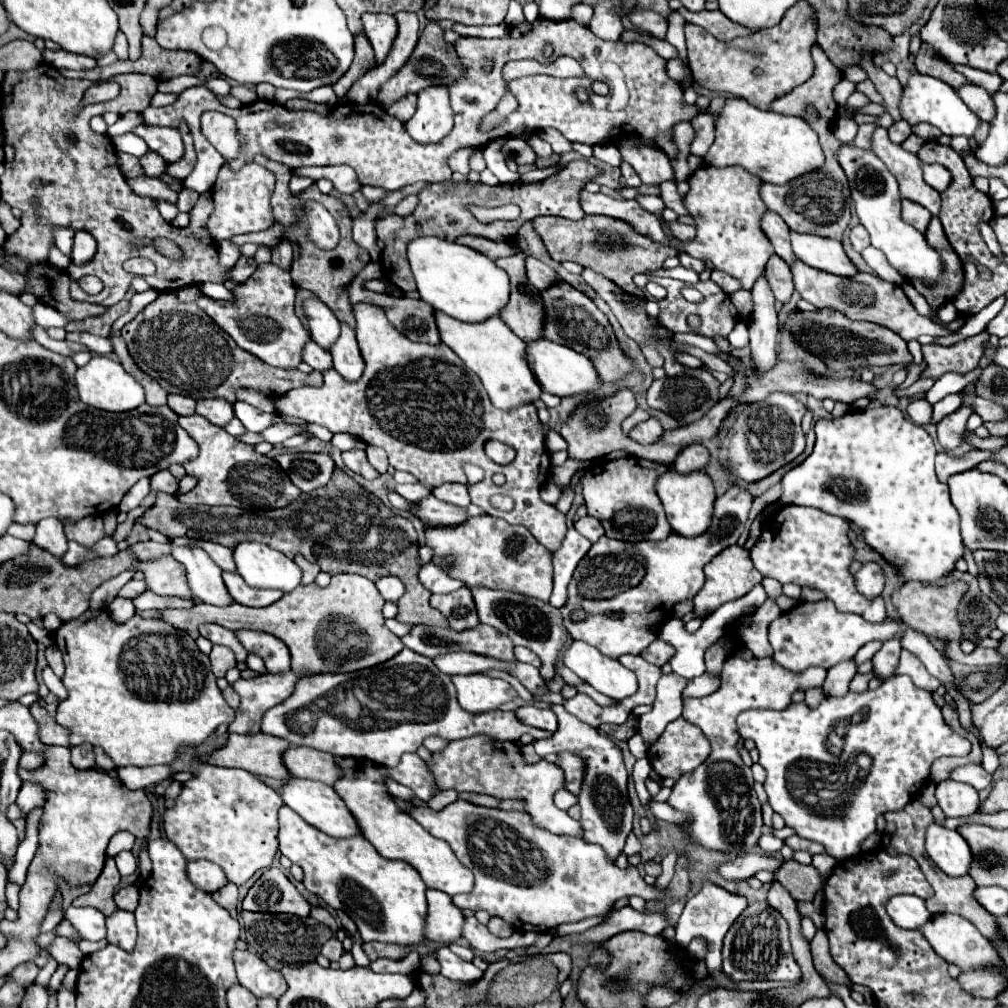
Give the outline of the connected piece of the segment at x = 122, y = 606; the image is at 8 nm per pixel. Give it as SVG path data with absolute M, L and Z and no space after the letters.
M115 597L113 603L109 605L109 613L117 619L117 621L127 621L129 617L135 615L135 607L133 607L133 599L119 599Z

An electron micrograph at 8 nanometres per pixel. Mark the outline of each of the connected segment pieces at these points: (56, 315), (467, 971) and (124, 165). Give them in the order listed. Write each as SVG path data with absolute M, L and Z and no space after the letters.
M39 303L39 305L33 307L33 317L35 317L37 325L41 325L43 329L49 329L49 327L65 327L67 323L71 323L71 319L65 319L65 315L61 315L61 311L53 311L45 303Z
M433 947L431 953L435 953L437 961L441 963L441 975L459 981L461 985L469 985L477 979L481 979L483 971L477 969L473 963L463 961L461 957L457 957L455 953L451 953L449 947Z
M119 153L117 159L119 159L119 167L121 167L121 173L125 175L125 179L145 177L145 173L141 171L141 161L139 161L139 157L129 155L129 153Z

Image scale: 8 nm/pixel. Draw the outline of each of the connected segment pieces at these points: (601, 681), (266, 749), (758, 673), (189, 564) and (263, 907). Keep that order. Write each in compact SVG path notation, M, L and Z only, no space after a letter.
M573 641L565 649L563 663L599 693L617 701L631 697L637 691L637 677L633 671L619 661L601 655L595 647L583 641Z
M257 733L253 737L229 735L229 741L223 749L203 755L201 759L219 767L245 769L257 777L289 779L289 771L285 771L285 763L281 759L283 751L289 747L289 741L265 733Z
M731 655L723 665L721 687L715 693L699 699L683 699L683 717L689 723L695 723L713 747L711 757L703 765L693 773L683 775L673 785L673 793L667 801L675 811L689 815L687 821L677 825L689 843L721 851L731 859L753 851L763 827L761 803L753 791L751 769L741 761L741 755L735 749L735 743L739 741L735 717L747 709L785 709L795 691L821 687L825 675L827 671L823 667L809 667L803 673L791 673L771 657L745 661L739 655Z
M175 547L173 557L185 565L187 579L193 595L201 599L201 603L227 607L233 603L229 591L225 591L225 583L221 579L221 567L217 567L209 555L199 547Z
M269 867L249 889L247 897L243 899L243 909L307 917L311 905L301 897L301 893L281 869Z

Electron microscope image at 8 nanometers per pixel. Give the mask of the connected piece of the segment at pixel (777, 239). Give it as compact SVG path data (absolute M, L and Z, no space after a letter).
M767 211L761 219L761 227L765 231L765 235L769 237L775 253L785 259L789 265L793 265L797 261L797 257L793 255L793 249L789 247L789 227L785 225L785 221L773 213L773 211Z

